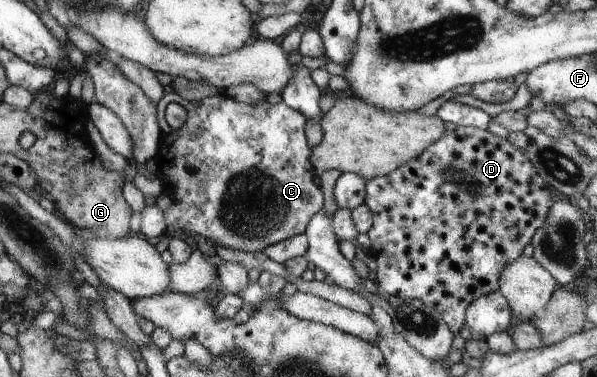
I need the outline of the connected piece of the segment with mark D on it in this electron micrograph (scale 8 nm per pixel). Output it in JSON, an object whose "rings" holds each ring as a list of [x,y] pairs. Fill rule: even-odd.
{"rings":[[[464,126],[458,127],[455,131],[447,131],[417,158],[412,158],[385,176],[376,176],[368,180],[365,186],[367,191],[365,204],[373,215],[372,227],[367,231],[371,241],[368,252],[374,259],[377,259],[376,285],[379,293],[423,301],[442,316],[453,333],[458,332],[465,324],[465,311],[468,305],[480,296],[499,291],[499,277],[502,270],[522,255],[524,247],[531,243],[534,232],[546,221],[550,206],[553,204],[548,190],[549,185],[541,175],[538,175],[536,168],[524,153],[511,145],[507,139],[502,140],[496,137],[488,129]]]}

